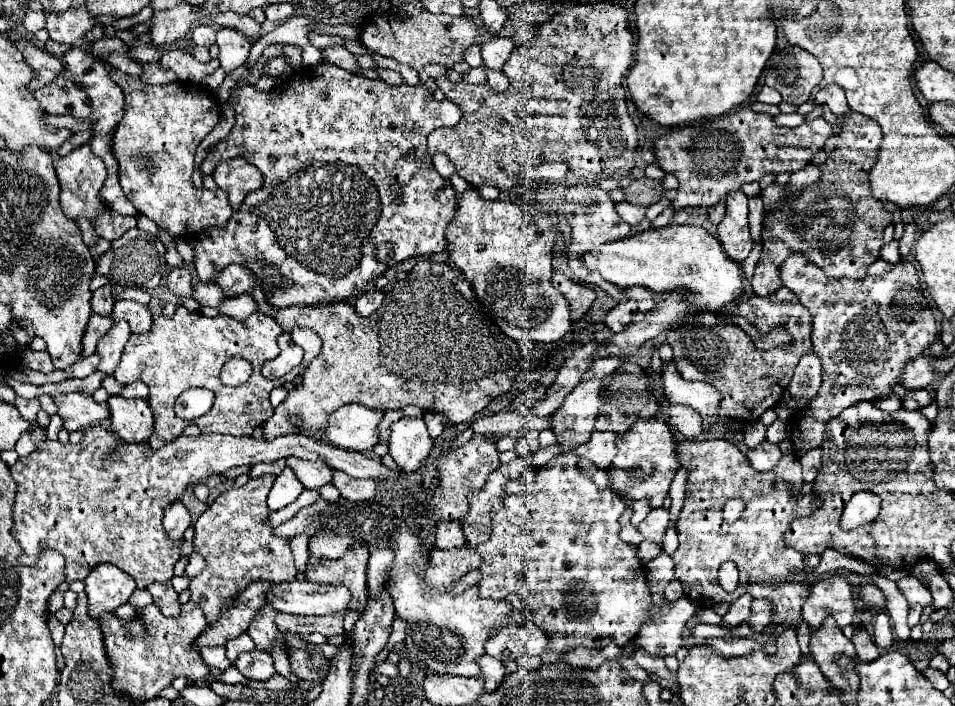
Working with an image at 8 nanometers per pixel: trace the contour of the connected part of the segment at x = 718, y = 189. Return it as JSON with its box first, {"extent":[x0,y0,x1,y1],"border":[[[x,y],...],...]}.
{"extent":[654,108,832,210],"border":[[[744,108],[744,110],[746,110],[748,116],[746,118],[742,118],[742,116],[740,118],[734,118],[734,124],[730,124],[730,130],[732,132],[730,130],[718,130],[714,124],[712,126],[702,124],[702,128],[694,128],[694,126],[680,128],[680,130],[676,130],[672,134],[660,136],[654,142],[654,152],[656,152],[656,158],[658,158],[660,168],[666,174],[676,176],[678,182],[680,182],[678,196],[672,200],[672,208],[674,210],[680,210],[680,208],[686,208],[686,206],[710,208],[716,202],[726,200],[726,192],[730,188],[740,188],[742,184],[760,180],[762,176],[766,176],[770,172],[774,172],[774,174],[780,174],[780,172],[798,172],[806,164],[810,164],[812,156],[820,150],[822,142],[832,136],[832,126],[824,118],[816,118],[816,120],[804,122],[798,128],[780,128],[780,126],[774,124],[774,120],[772,120],[770,114],[754,114],[754,118],[752,118],[750,112],[748,112],[748,108]]]}

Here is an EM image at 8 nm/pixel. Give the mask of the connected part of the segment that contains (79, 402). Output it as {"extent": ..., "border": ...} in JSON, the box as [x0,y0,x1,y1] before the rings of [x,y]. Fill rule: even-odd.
{"extent":[56,392,110,432],"border":[[[84,392],[56,396],[56,406],[58,406],[58,414],[64,420],[64,428],[68,432],[76,432],[86,428],[88,424],[110,418],[108,404],[106,402],[98,404],[90,394]]]}

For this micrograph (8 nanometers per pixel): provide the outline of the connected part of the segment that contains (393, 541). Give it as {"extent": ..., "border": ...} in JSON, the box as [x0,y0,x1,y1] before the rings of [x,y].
{"extent":[274,498,510,676],"border":[[[318,498],[314,504],[300,508],[296,516],[288,522],[274,528],[278,538],[292,540],[298,534],[308,534],[308,550],[316,560],[338,560],[350,550],[354,544],[368,548],[390,548],[394,552],[394,564],[388,572],[388,596],[392,596],[396,614],[408,622],[406,630],[406,648],[412,658],[422,662],[434,672],[452,674],[452,676],[480,676],[478,658],[484,654],[484,642],[494,634],[494,622],[500,622],[506,614],[510,614],[508,600],[492,600],[480,598],[478,586],[470,586],[458,596],[452,596],[452,590],[458,582],[450,582],[442,594],[424,596],[424,572],[430,562],[430,548],[426,548],[416,534],[396,516],[394,504],[386,498],[378,498],[378,502],[348,502],[338,498],[336,502],[328,502]]]}

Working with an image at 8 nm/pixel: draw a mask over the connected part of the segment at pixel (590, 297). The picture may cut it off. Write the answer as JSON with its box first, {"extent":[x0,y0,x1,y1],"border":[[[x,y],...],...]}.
{"extent":[552,272,596,320],"border":[[[560,272],[554,274],[552,286],[568,298],[570,308],[572,308],[572,320],[582,318],[582,316],[589,311],[592,302],[594,302],[596,298],[596,292],[592,290],[588,284],[572,282],[570,278],[566,278],[566,276],[560,274]]]}

